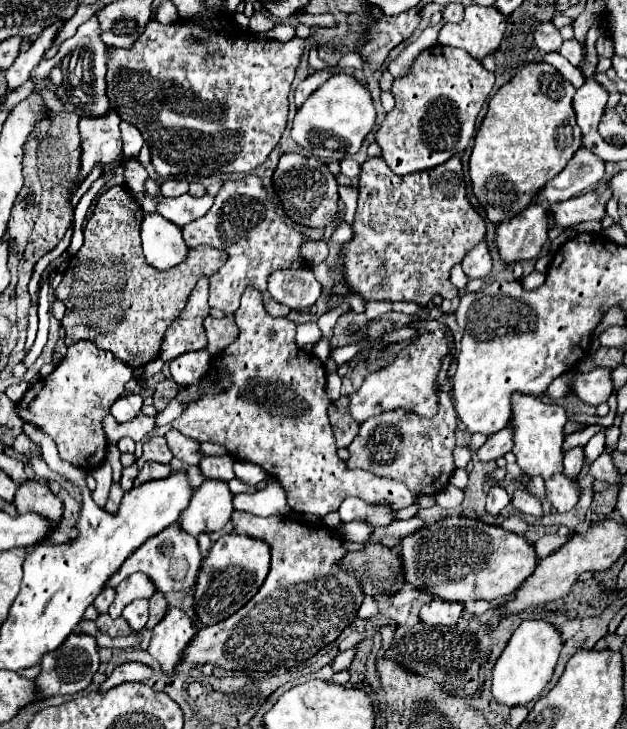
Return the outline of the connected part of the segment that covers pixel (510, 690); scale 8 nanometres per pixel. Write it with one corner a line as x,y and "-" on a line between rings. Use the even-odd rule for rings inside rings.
543,619
523,621
493,667
493,687
491,687
493,697
509,707
527,705
535,701
549,685
561,649
563,649
561,633
549,621

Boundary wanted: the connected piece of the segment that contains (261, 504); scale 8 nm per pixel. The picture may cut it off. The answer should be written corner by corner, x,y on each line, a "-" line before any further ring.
269,479
267,487
253,494
240,494
233,497
233,505
239,511
247,511
257,517
269,515
289,515
291,507
287,505
287,495
283,485
277,479

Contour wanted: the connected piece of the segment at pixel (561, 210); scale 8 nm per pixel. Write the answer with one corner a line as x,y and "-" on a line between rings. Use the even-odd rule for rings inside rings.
599,183
599,189
549,205
549,215
555,227
575,227
583,221
599,221
605,215
605,203
609,199
611,191
607,183

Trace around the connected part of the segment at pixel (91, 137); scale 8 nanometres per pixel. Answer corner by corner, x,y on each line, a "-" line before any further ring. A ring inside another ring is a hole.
109,111
103,117
81,117
81,181
91,173
95,163
103,163
105,167
113,165
121,157
121,131
119,131
119,115

